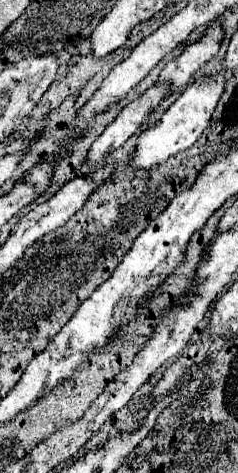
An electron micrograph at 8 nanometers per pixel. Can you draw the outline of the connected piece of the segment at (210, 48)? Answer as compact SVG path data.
M214 23L212 27L208 27L208 31L204 33L204 37L192 45L188 45L180 57L176 57L174 61L170 61L160 77L158 83L170 83L170 91L178 91L180 87L188 85L188 79L208 61L218 53L220 47L220 39L222 39L222 29Z

